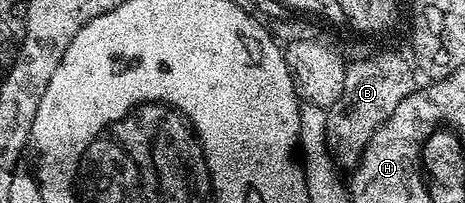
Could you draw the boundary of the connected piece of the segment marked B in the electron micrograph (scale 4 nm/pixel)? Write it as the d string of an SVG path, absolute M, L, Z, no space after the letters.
M382 50L347 65L344 92L326 115L326 146L339 167L356 167L376 130L388 120L396 106L415 91L416 70L411 59L407 55L406 58L394 50Z

